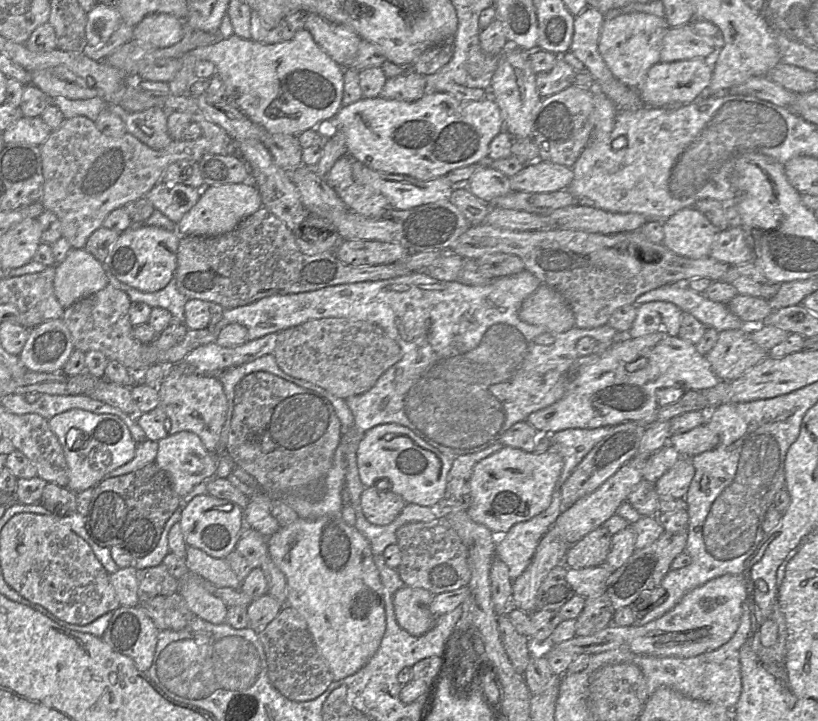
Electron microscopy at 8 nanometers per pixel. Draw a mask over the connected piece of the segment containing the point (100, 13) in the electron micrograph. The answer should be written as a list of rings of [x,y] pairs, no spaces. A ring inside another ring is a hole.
[[[97,3],[87,12],[85,33],[88,46],[97,47],[107,42],[120,22],[121,17],[114,3]]]

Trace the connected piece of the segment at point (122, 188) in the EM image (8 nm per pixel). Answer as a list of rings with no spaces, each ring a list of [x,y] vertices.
[[[75,116],[65,119],[57,129],[51,131],[40,145],[40,153],[44,176],[41,202],[45,210],[57,215],[62,227],[62,236],[68,240],[72,248],[81,249],[85,247],[90,235],[103,225],[110,212],[145,197],[161,181],[170,164],[179,160],[198,162],[207,154],[237,154],[237,149],[222,147],[202,135],[194,140],[174,140],[166,148],[155,150],[128,132],[121,137],[110,137],[103,134],[88,117]]]

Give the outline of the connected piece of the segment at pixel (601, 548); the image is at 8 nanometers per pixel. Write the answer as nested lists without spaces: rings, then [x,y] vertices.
[[[603,525],[592,530],[570,546],[564,559],[565,566],[580,569],[603,565],[611,548],[612,536]]]

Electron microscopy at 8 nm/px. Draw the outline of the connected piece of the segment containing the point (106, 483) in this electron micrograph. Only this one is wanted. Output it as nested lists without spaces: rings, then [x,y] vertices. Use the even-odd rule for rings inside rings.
[[[155,462],[134,472],[103,479],[94,487],[86,515],[86,530],[91,539],[101,547],[118,546],[128,551],[134,560],[151,553],[157,546],[167,520],[179,507],[181,498],[173,489],[169,475]]]

